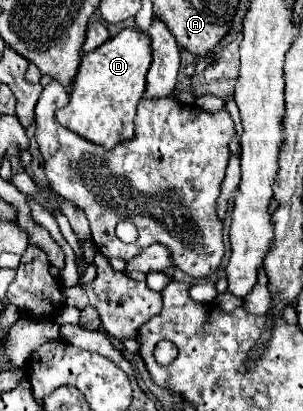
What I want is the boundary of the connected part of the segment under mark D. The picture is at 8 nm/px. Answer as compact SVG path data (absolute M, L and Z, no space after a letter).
M125 28L99 48L83 52L79 70L73 78L69 104L55 112L57 122L81 138L103 146L105 150L111 150L131 138L135 108L145 92L145 74L149 64L151 46L147 34L141 30Z

